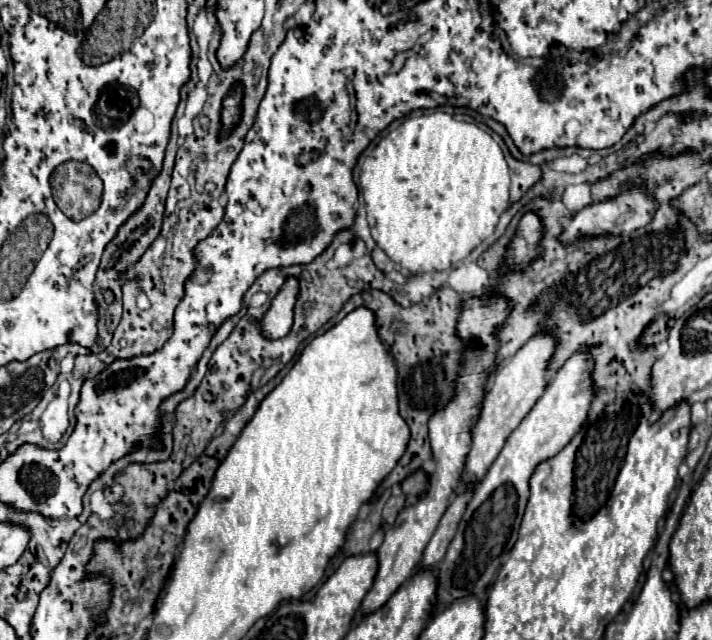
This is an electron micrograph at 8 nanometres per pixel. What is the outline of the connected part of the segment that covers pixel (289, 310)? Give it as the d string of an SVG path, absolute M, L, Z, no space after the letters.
M288 276L280 292L274 296L272 306L262 318L262 332L268 338L284 338L292 330L294 322L294 304L300 292L296 276Z

